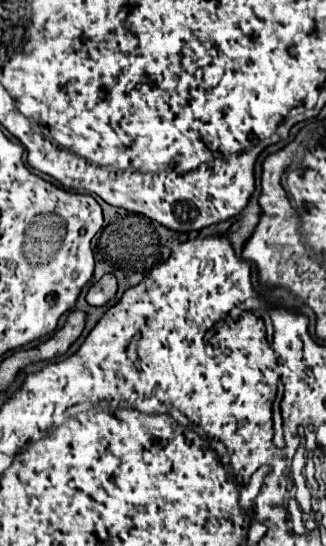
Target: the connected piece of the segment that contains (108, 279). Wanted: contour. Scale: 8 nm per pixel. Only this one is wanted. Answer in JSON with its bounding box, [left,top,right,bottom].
[86,274,117,307]

